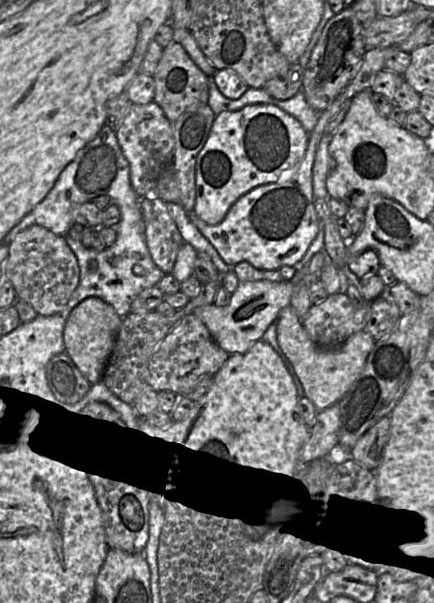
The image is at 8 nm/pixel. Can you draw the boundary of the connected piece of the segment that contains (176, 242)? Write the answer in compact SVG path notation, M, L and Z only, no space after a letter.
M141 198L146 244L154 263L165 274L171 274L183 238L162 199Z

